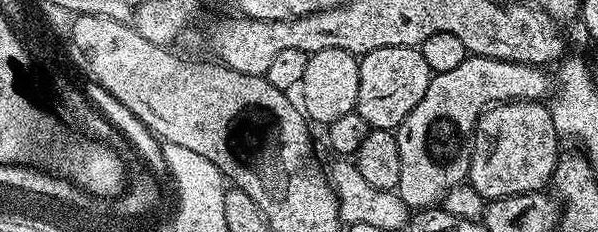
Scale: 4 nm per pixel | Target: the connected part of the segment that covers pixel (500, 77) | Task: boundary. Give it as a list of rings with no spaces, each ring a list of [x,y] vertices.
[[[468,56],[457,68],[434,74],[428,84],[428,92],[424,92],[424,100],[408,112],[396,131],[400,144],[400,184],[396,192],[406,207],[415,211],[437,207],[451,190],[463,185],[470,177],[471,143],[468,139],[478,124],[479,114],[500,102],[537,102],[545,99],[545,94],[549,95],[552,90],[552,78],[546,72],[541,66]]]

